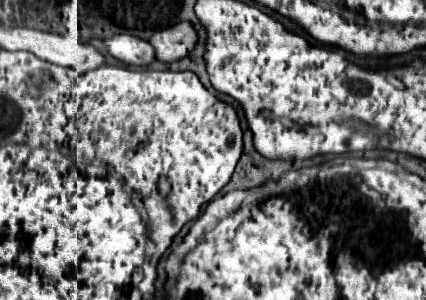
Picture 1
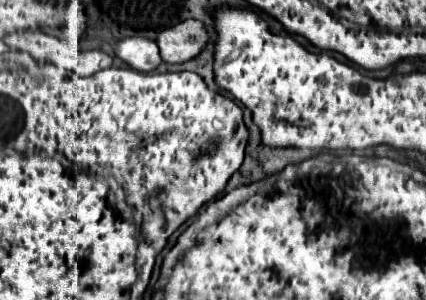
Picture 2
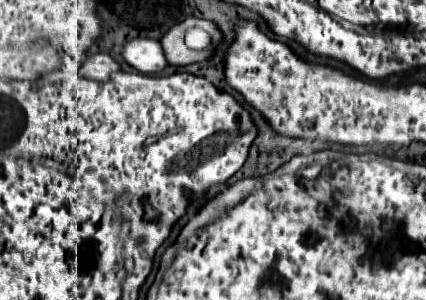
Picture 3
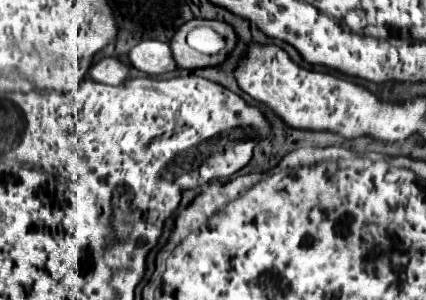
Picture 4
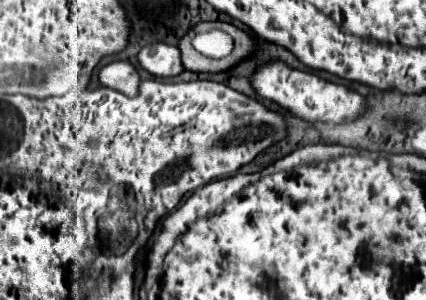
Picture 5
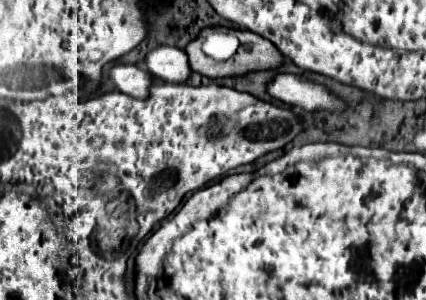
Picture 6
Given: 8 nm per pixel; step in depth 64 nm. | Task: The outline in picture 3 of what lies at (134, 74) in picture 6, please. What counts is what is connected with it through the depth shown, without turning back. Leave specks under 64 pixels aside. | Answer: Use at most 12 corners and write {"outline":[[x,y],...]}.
{"outline":[[96,52],[80,66],[80,76],[108,80],[120,70],[118,62],[106,52]]}

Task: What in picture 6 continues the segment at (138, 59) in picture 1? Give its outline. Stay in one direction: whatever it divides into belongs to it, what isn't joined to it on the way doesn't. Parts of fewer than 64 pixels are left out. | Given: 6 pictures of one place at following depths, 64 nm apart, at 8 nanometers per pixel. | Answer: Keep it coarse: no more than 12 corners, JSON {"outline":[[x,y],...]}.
{"outline":[[158,46],[146,68],[164,82],[190,76],[186,52]]}

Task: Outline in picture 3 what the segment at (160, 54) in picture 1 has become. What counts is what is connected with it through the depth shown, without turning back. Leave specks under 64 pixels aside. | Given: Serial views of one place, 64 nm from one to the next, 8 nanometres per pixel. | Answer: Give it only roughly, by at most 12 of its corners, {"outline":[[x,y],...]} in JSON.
{"outline":[[188,18],[172,26],[160,40],[172,66],[206,60],[210,50],[184,44],[188,28],[200,26],[214,36],[218,28],[208,20]]}

